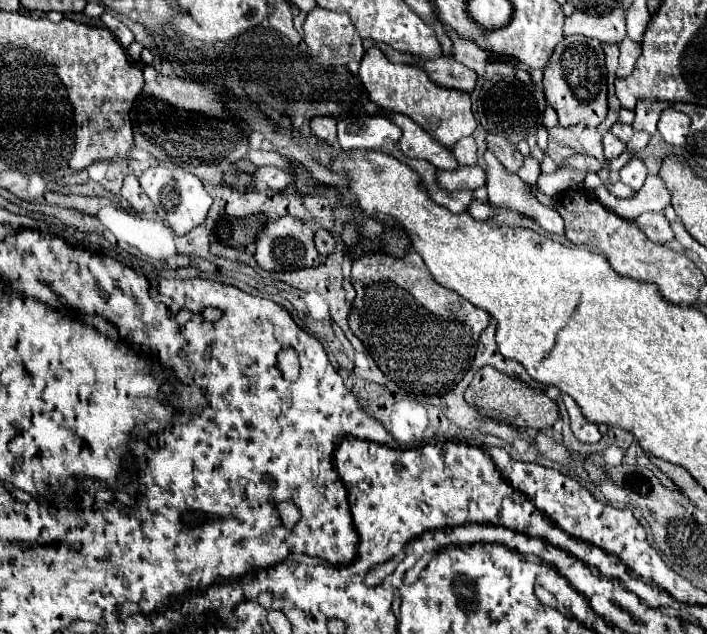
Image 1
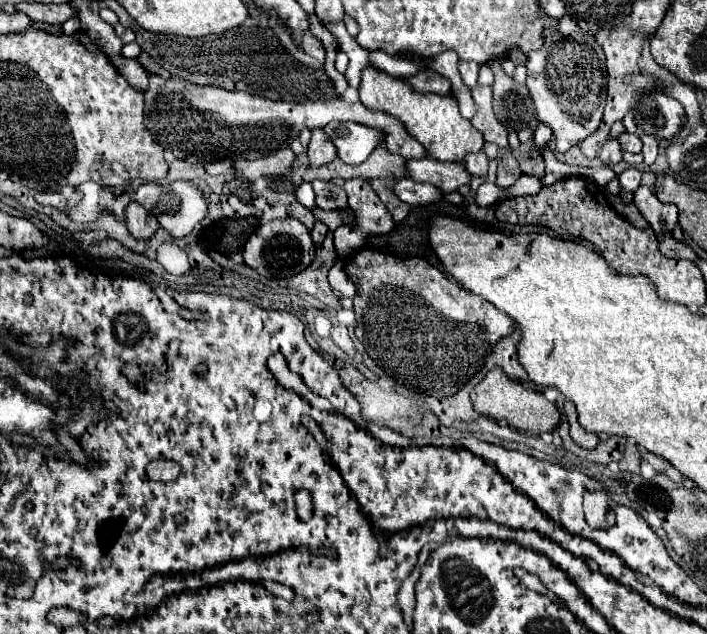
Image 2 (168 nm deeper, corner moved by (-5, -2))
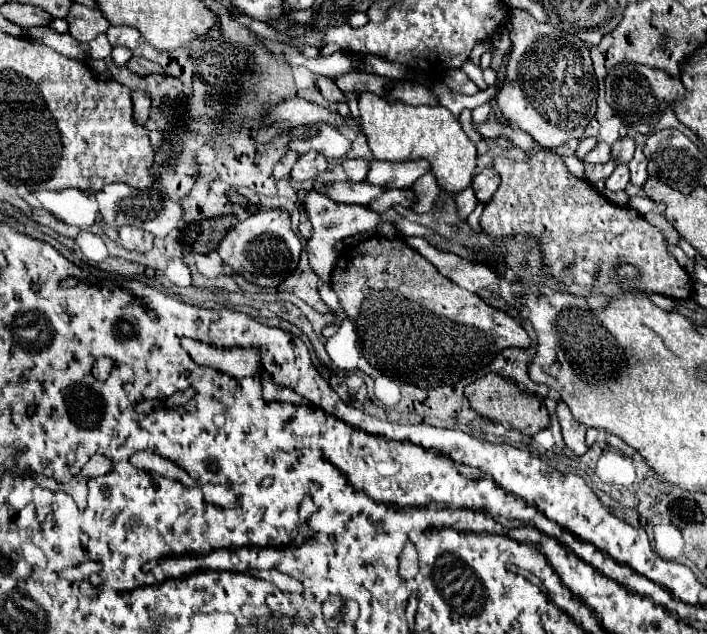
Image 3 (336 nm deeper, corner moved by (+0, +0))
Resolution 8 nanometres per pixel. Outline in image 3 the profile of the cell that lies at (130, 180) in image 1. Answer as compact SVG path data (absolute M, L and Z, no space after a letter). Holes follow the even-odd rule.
M122 227L120 229L120 241L122 247L126 247L128 251L138 251L138 253L146 253L152 249L152 235L136 229L136 227Z

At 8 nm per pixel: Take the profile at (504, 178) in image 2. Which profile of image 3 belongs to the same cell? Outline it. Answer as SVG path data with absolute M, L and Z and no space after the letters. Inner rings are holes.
M486 167L484 171L480 171L472 181L472 189L476 193L476 199L484 205L494 197L498 185L500 185L500 177L496 175L496 171L492 171L492 167Z

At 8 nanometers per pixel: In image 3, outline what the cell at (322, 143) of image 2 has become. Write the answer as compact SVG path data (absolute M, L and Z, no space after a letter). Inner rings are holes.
M308 151L306 155L298 157L296 165L292 167L290 177L292 177L294 181L302 181L302 183L304 183L304 181L314 181L314 179L318 179L318 175L322 175L326 169L328 169L328 161L326 161L322 155L318 155L316 151Z

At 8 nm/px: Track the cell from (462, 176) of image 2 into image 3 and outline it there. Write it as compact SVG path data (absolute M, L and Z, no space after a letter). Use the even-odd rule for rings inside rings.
M422 159L404 161L404 163L370 161L370 171L364 183L386 187L386 189L404 189L424 173L428 173L428 163L424 163Z

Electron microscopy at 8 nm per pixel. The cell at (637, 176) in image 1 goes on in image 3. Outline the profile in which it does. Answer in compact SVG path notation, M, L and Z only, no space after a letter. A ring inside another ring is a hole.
M618 165L618 167L612 171L612 175L604 179L606 189L610 189L610 191L622 191L622 189L626 189L628 181L630 181L628 165Z

